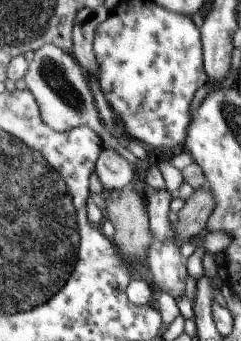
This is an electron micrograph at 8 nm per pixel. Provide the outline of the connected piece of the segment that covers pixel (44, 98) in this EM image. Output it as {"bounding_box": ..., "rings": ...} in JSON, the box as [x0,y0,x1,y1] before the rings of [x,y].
{"bounding_box":[24,44,147,167],"rings":[[[54,44],[41,47],[34,53],[29,72],[24,79],[26,80],[27,88],[37,99],[44,121],[49,127],[59,132],[71,131],[71,129],[76,129],[80,126],[91,127],[91,129],[95,129],[99,133],[99,136],[103,139],[104,146],[117,149],[121,155],[125,155],[125,159],[130,163],[138,163],[140,166],[146,167],[147,162],[144,163],[134,157],[127,147],[123,147],[117,141],[117,137],[113,137],[111,131],[103,128],[101,115],[97,111],[95,97],[93,97],[93,91],[91,91],[88,74],[71,52],[64,51]]]}

